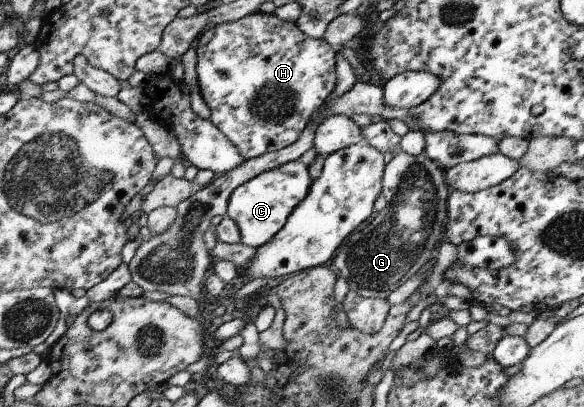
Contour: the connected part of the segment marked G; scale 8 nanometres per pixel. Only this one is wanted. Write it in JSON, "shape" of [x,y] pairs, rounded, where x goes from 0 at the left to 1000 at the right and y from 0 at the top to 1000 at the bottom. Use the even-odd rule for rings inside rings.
{"shape":[[[683,371],[666,398],[663,398],[658,413],[658,425],[652,435],[651,472],[661,496],[658,514],[652,516],[647,531],[637,533],[628,545],[622,543],[613,555],[613,565],[601,568],[594,575],[594,580],[584,592],[584,600],[577,607],[577,614],[574,614],[562,651],[574,666],[577,678],[587,681],[592,688],[598,715],[604,715],[620,730],[659,735],[671,713],[683,708],[683,700],[690,698],[693,688],[704,683],[707,673],[712,673],[719,661],[724,661],[741,641],[748,604],[757,592],[757,570],[760,565],[759,541],[764,538],[764,486],[769,469],[771,467],[765,462],[762,450],[762,420],[752,413],[745,396],[731,388],[731,381],[726,373],[717,376],[714,383],[707,383],[692,376],[690,371]]]}

